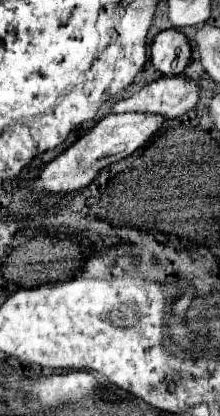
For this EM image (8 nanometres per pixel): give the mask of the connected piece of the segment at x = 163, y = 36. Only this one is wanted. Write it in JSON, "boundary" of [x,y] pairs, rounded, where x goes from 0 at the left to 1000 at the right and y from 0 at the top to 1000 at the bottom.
{"boundary":[[[741,72],[686,111],[686,149],[750,183],[823,178],[868,144],[859,91],[823,72]]]}

